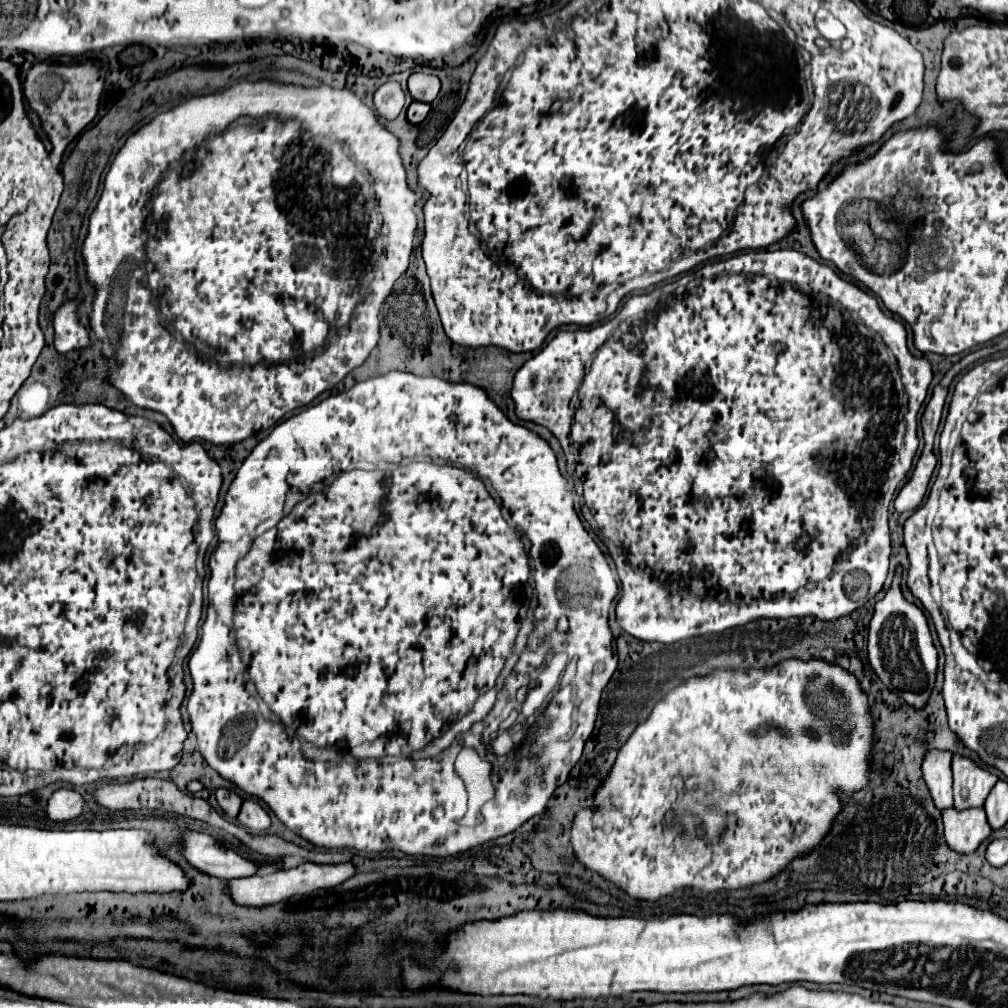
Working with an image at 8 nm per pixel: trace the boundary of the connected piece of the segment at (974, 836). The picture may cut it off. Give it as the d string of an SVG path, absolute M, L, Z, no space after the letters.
M952 806L942 812L942 818L948 846L962 854L974 852L980 846L980 842L988 838L992 832L984 808L958 810Z

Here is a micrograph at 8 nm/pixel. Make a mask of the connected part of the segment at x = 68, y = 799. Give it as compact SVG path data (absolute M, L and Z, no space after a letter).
M56 790L48 800L48 816L56 822L68 822L78 818L86 806L86 800L76 790Z

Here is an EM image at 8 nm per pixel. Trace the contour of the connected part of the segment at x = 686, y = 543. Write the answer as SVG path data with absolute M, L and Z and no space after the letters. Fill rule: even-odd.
M764 250L736 254L720 262L708 262L692 272L686 272L672 284L664 284L662 288L656 288L648 294L636 294L622 306L622 310L614 318L596 328L558 332L552 342L548 342L516 372L510 396L514 400L514 412L520 420L530 420L534 424L546 426L558 438L566 454L568 474L574 474L574 470L578 474L574 490L576 493L583 493L584 486L584 502L590 508L596 524L600 516L600 538L608 546L622 582L622 596L616 604L618 626L638 640L672 644L694 636L724 632L728 628L748 624L756 618L816 616L820 620L838 620L840 616L846 616L864 606L882 590L888 574L888 560L892 554L888 506L896 490L900 488L900 482L904 482L908 470L912 468L912 458L918 448L916 414L926 398L930 382L930 364L926 360L914 358L908 352L906 328L898 320L886 316L874 296L860 290L852 282L848 282L846 292L846 280L842 280L830 266L820 264L802 252ZM906 420L908 432L904 432ZM888 434L890 438L898 440L898 444L890 444Z

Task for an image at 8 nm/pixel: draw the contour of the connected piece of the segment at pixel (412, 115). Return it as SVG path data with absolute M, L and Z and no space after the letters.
M412 102L412 104L408 106L408 120L414 122L414 124L418 124L418 122L422 122L422 120L428 116L428 112L430 112L430 104Z

